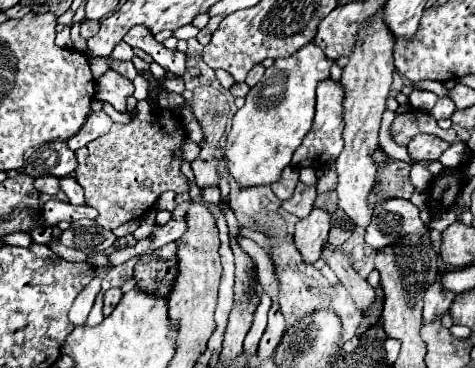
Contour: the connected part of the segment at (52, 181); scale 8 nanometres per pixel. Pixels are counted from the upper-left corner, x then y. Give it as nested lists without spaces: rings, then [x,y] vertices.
[[[40,177],[34,181],[34,185],[40,193],[48,193],[52,197],[56,197],[60,193],[60,179],[58,177]]]

